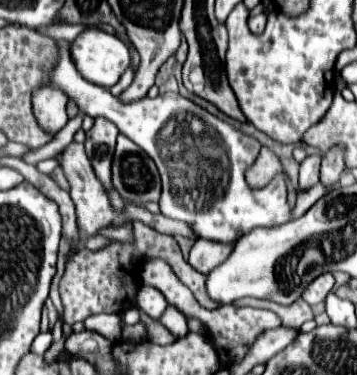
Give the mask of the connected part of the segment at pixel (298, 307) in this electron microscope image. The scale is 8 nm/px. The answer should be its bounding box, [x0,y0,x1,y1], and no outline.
[234,297,314,327]

